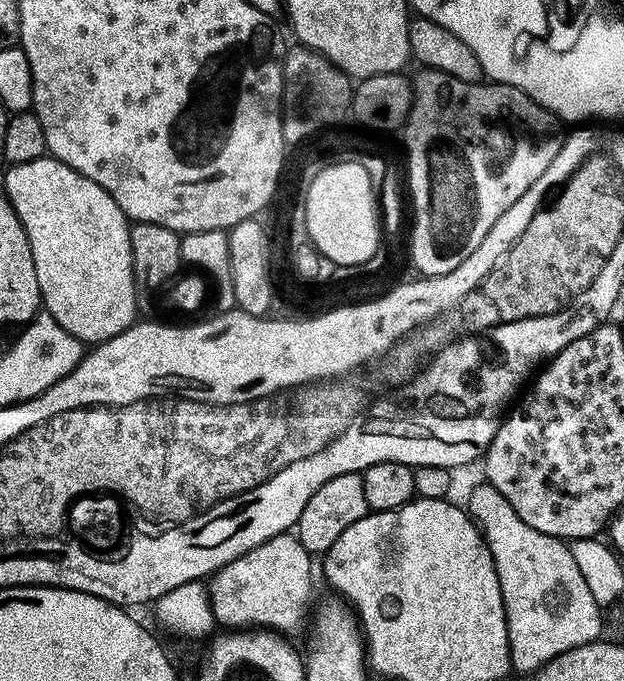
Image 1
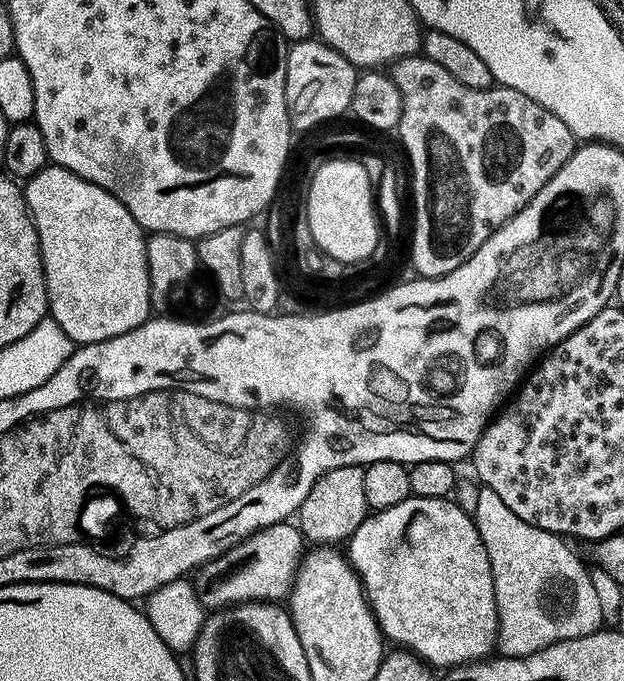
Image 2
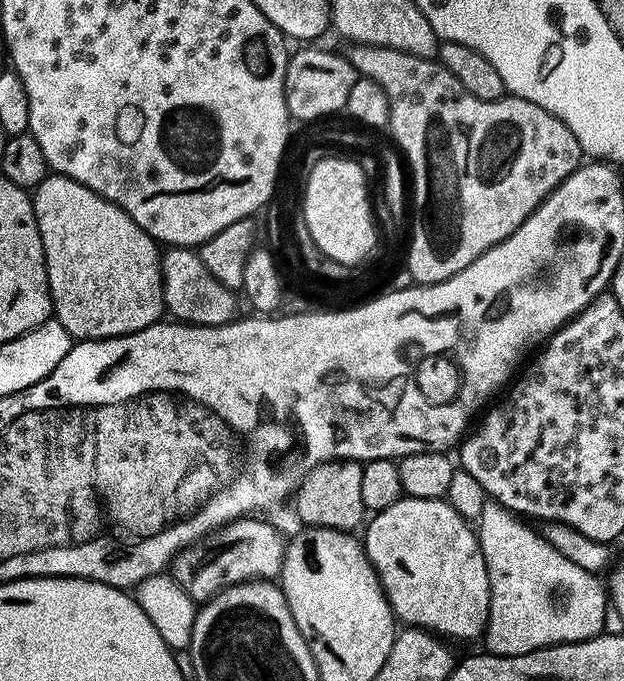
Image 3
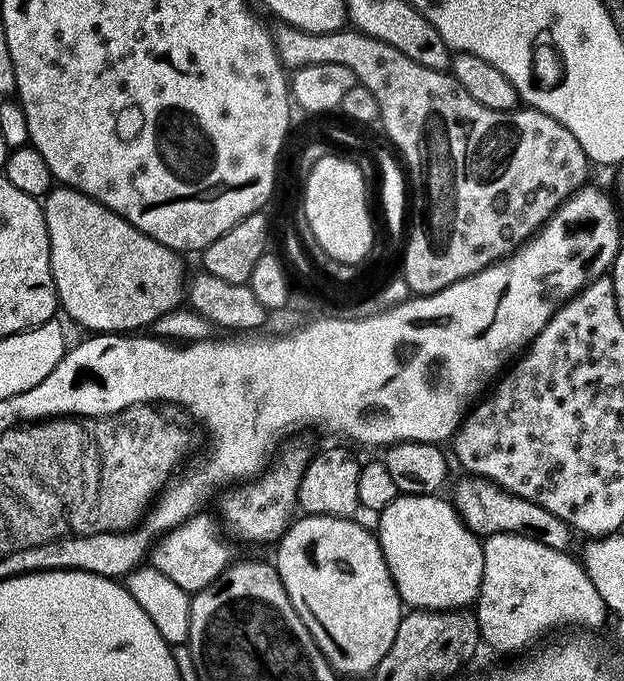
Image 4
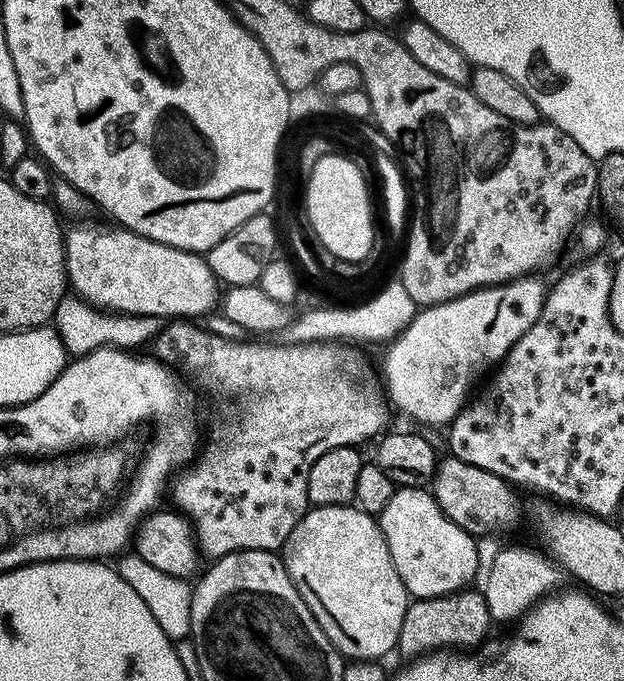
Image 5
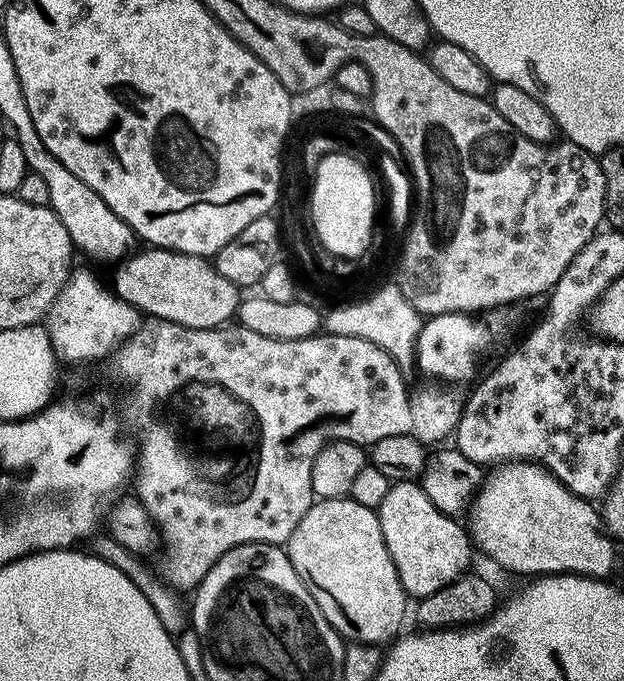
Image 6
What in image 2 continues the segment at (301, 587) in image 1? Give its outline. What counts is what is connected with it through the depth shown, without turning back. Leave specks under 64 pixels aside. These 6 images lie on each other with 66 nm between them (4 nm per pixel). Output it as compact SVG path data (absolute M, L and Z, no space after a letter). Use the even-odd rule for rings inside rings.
M295 523L271 524L240 540L221 556L209 560L195 573L194 585L205 610L249 604L251 600L280 602L291 593L296 571L306 551L306 541Z

